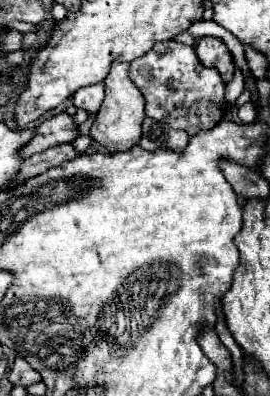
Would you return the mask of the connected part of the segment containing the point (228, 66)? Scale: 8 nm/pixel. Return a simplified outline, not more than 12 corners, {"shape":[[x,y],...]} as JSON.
{"shape":[[201,37],[195,53],[225,81],[233,77],[233,57],[217,37]]}

